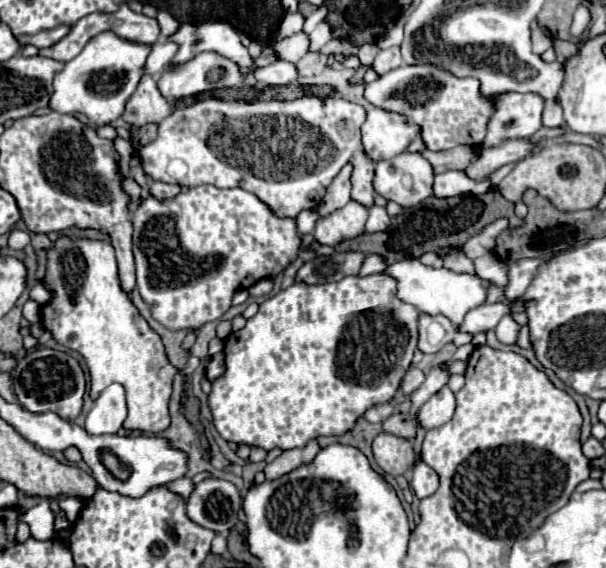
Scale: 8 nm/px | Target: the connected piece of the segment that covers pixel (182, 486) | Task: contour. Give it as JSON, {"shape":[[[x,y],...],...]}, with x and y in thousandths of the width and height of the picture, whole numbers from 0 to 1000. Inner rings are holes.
{"shape":[[[299,840],[295,847],[285,847],[282,854],[276,854],[282,864],[289,864],[289,868],[295,868],[302,879],[312,879],[315,875],[315,868],[322,864],[322,850],[318,850],[318,843],[312,843],[312,840]]]}

